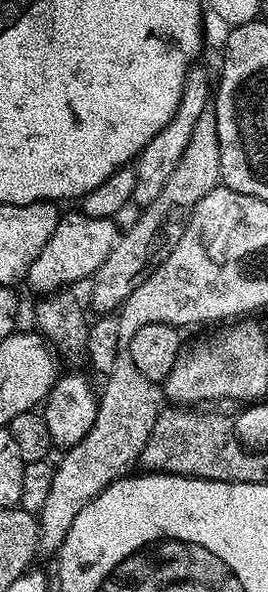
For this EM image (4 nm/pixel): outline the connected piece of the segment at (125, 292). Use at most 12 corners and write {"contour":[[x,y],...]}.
{"contour":[[206,107],[155,203],[91,278],[101,315],[121,304],[183,235],[221,181]]}

